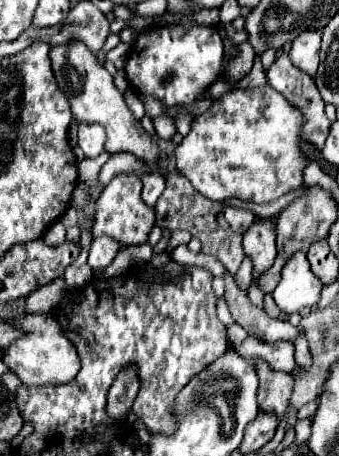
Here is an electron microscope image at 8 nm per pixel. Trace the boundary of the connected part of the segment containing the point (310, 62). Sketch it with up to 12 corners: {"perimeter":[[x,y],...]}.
{"perimeter":[[306,30],[292,40],[288,56],[298,70],[318,70],[320,32]]}

